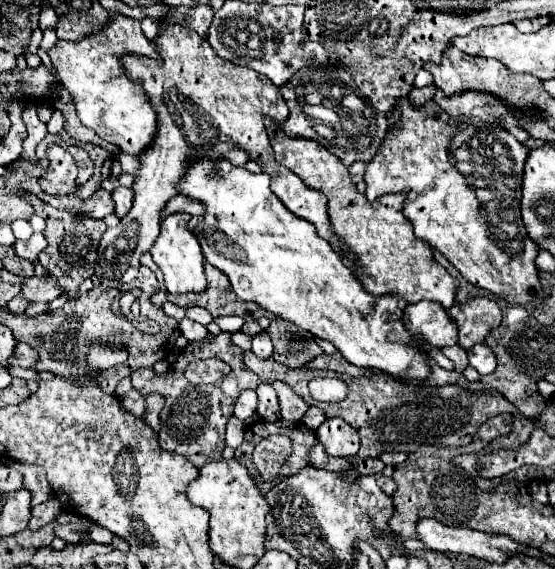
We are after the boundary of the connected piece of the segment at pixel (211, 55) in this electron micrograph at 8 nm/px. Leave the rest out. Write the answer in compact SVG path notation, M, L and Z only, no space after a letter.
M160 24L160 28L162 30L156 38L160 60L144 56L124 56L122 60L126 74L132 80L144 80L144 90L148 92L150 104L158 114L158 136L152 148L140 156L140 170L132 186L134 204L130 212L116 228L108 228L100 240L94 270L102 284L108 288L118 288L136 278L140 256L148 252L158 238L160 212L164 204L178 194L176 186L184 176L184 168L190 164L188 156L192 156L192 160L200 158L216 142L228 140L238 142L240 148L250 154L250 160L260 164L262 172L270 174L272 192L292 214L314 224L316 234L328 240L348 266L356 266L356 256L352 256L352 252L344 248L344 242L332 234L326 196L302 184L298 176L274 160L264 118L272 118L278 124L288 118L288 106L280 90L258 72L234 66L232 62L218 58L212 46L190 28L174 24Z

